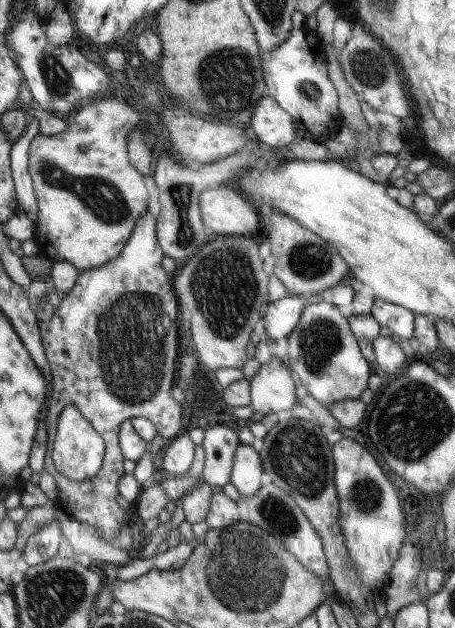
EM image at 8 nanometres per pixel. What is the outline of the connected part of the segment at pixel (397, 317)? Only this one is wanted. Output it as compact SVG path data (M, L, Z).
M375 299L373 307L371 308L371 315L378 321L380 326L388 328L396 339L409 339L414 337L414 311L382 299Z

